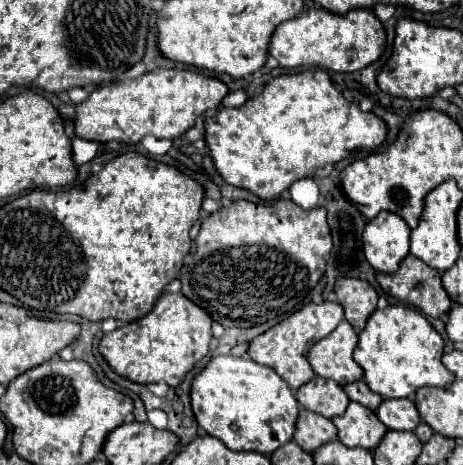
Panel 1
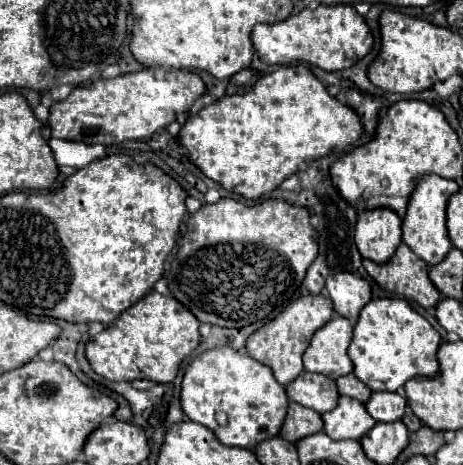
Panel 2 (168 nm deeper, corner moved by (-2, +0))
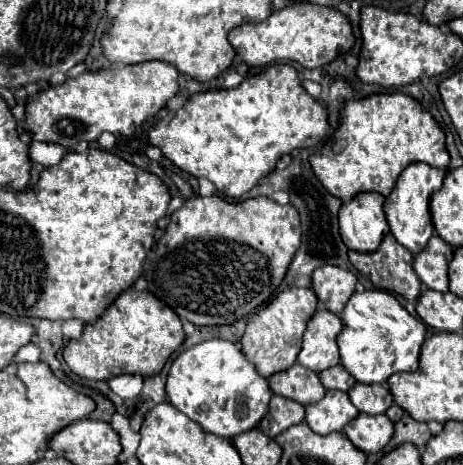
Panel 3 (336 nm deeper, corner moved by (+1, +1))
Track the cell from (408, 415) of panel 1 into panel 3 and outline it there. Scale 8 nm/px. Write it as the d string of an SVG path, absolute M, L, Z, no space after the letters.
M357 383L351 391L349 391L351 403L367 415L379 415L385 413L391 403L393 403L393 395L389 391L387 385L379 385L379 383L371 383L371 385L363 385Z

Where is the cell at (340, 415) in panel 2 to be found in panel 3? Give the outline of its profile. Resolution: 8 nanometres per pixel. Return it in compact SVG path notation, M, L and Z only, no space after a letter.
M327 391L319 403L305 407L305 423L319 435L343 431L343 427L357 415L359 411L351 405L345 391Z

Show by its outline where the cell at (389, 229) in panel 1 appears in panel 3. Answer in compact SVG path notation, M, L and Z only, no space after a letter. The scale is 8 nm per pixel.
M361 193L339 211L339 227L343 243L359 253L371 253L389 233L387 215L383 211L383 195Z

